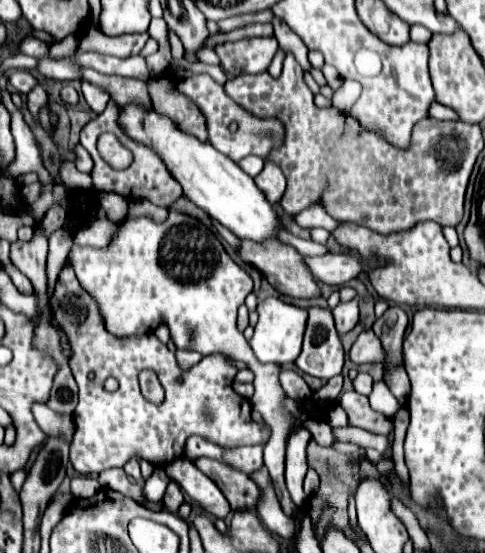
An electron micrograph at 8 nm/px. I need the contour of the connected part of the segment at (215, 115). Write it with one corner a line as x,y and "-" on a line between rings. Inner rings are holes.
194,75
190,79
178,81
178,89
182,93
186,93
204,113
206,121
208,121
208,141
226,157
230,157
232,161
240,161
246,155
258,155
258,157
266,157
282,139
284,139
284,129
280,125
280,121
276,119
256,119
250,113
246,113
244,109
240,109
240,105
232,103
232,99
224,93
224,87
218,85
216,81
212,81
212,77
208,75
-
236,121
240,127
236,133
232,133
228,129
228,125

